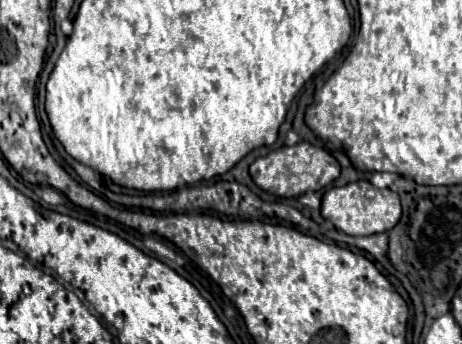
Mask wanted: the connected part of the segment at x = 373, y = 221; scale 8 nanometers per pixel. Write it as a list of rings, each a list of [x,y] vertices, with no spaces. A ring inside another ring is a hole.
[[[359,180],[345,184],[341,188],[329,188],[323,196],[321,214],[323,218],[331,220],[337,230],[349,236],[371,236],[379,232],[389,232],[397,224],[397,220],[401,218],[401,204],[399,196],[393,190],[389,188],[379,190],[371,182]]]

